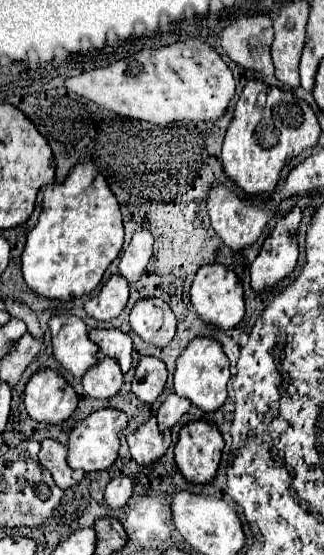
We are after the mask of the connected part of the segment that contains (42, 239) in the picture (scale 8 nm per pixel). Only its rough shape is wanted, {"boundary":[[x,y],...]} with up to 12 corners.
{"boundary":[[93,164],[45,190],[21,256],[47,300],[91,294],[123,248]]}

